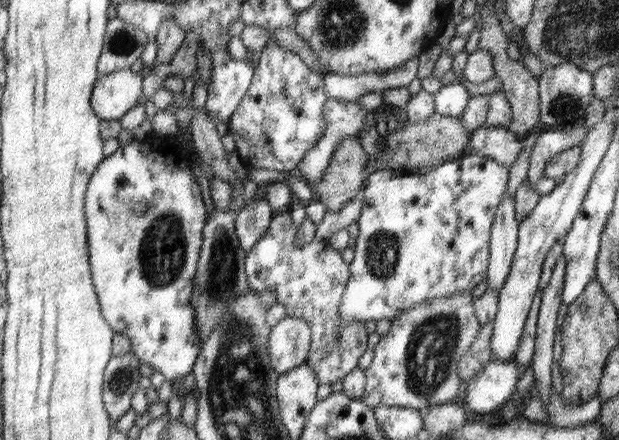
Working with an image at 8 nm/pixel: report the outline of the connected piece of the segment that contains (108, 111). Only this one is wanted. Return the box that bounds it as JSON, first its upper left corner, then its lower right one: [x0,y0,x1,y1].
[92,68,142,120]

